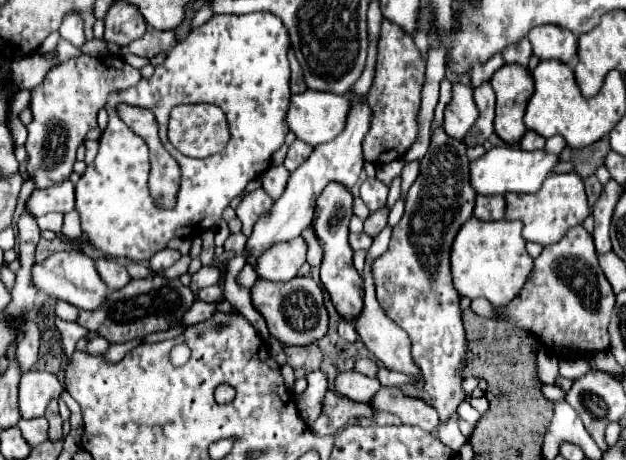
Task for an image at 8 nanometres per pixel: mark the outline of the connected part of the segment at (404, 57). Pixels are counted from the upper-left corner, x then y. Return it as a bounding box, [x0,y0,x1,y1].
[363,23,425,165]

